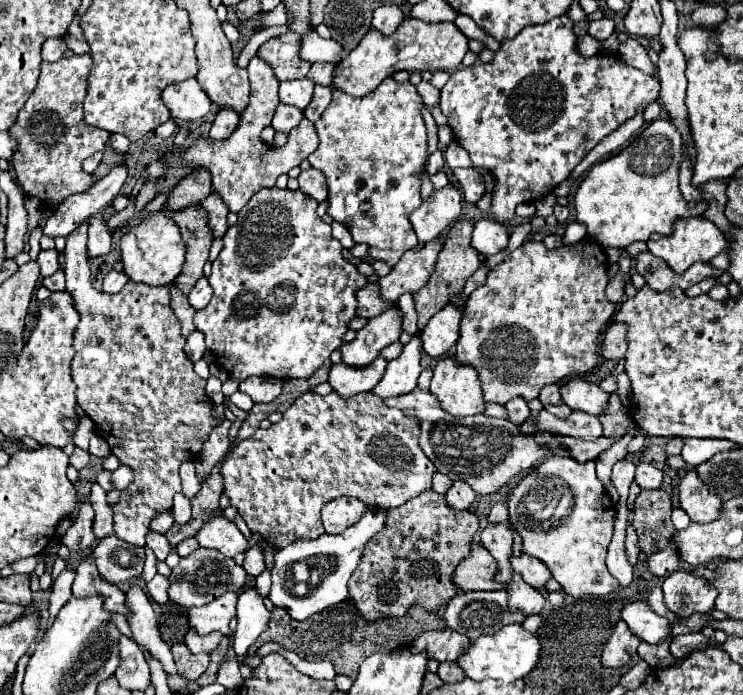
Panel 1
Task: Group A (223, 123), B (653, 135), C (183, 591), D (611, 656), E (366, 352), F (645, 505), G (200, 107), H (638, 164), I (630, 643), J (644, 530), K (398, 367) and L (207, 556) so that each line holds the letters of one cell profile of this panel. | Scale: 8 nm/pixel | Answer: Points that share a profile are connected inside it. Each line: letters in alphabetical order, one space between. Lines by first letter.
A
B H
C L
D I
E
F J
G
K

